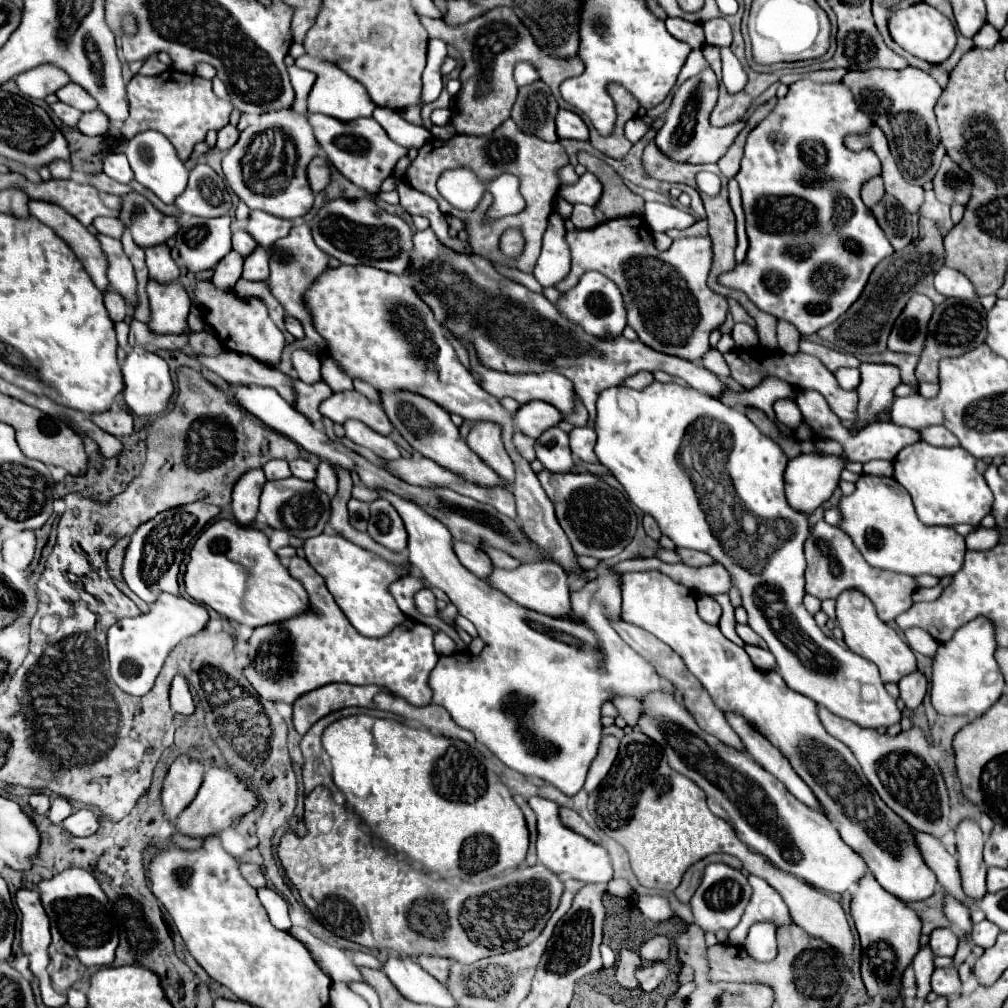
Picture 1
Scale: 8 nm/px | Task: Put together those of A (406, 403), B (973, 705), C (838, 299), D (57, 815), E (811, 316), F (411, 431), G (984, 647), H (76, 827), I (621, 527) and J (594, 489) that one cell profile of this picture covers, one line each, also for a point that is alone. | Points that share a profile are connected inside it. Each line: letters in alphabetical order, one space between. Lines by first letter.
A F
B G
C E
D
H
I J

